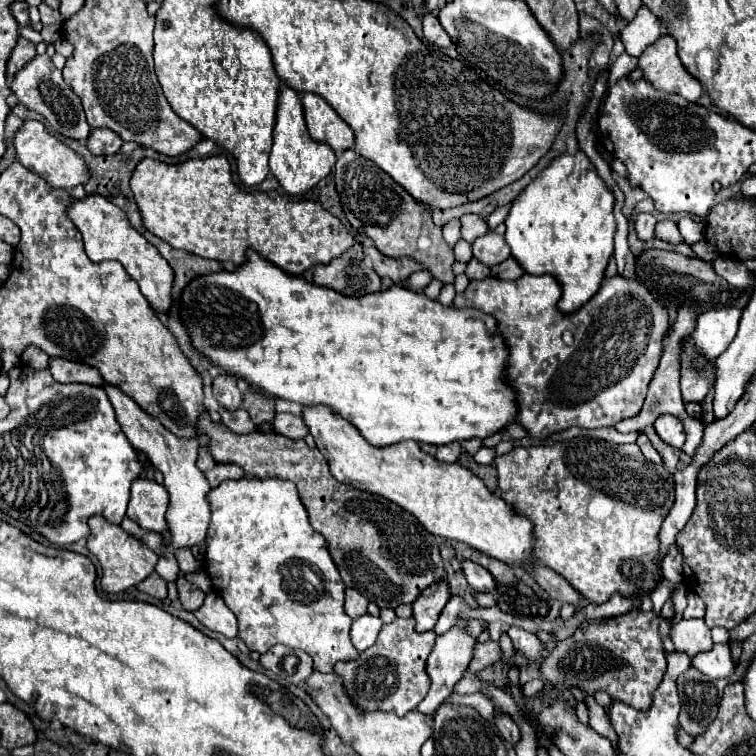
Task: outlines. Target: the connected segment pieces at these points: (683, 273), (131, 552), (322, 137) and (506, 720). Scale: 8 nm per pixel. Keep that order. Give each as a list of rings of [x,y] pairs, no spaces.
[[[643,250],[635,258],[635,274],[637,280],[645,284],[645,288],[665,306],[675,306],[677,310],[681,308],[691,308],[697,310],[699,314],[709,312],[709,310],[719,310],[725,306],[737,306],[743,308],[749,302],[749,296],[731,284],[727,284],[723,278],[719,278],[709,262],[697,260],[683,256],[679,252],[671,250]]]
[[[91,516],[89,518],[89,540],[87,540],[87,548],[91,550],[91,554],[97,556],[101,568],[103,568],[103,578],[101,578],[101,588],[107,594],[117,594],[123,592],[135,584],[139,584],[139,580],[145,580],[155,564],[157,564],[157,554],[153,550],[149,550],[145,544],[141,544],[139,540],[135,540],[131,534],[127,534],[121,526],[115,526],[111,522],[107,522],[103,516]]]
[[[303,94],[301,102],[303,102],[307,130],[313,140],[329,144],[337,154],[345,152],[355,144],[351,126],[347,126],[321,96]]]
[[[495,714],[495,726],[499,728],[501,736],[503,736],[507,742],[511,742],[511,744],[517,744],[517,742],[519,742],[521,734],[519,734],[519,728],[517,728],[517,724],[513,722],[511,716],[507,716],[507,714]]]

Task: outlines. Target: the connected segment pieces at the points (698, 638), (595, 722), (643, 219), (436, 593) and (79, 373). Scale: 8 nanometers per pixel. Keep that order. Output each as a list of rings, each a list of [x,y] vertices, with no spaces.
[[[703,618],[681,620],[677,626],[671,628],[671,640],[677,650],[687,652],[689,656],[711,650],[711,646],[713,646],[711,628],[707,628]]]
[[[583,692],[583,696],[585,696],[585,704],[587,704],[587,708],[589,708],[589,726],[595,728],[595,732],[599,732],[601,736],[607,736],[613,744],[617,744],[615,730],[611,730],[611,726],[609,726],[611,722],[609,722],[607,716],[605,716],[605,708],[599,706],[593,696],[587,696],[585,692]]]
[[[639,214],[635,220],[635,230],[639,240],[645,240],[645,242],[651,240],[655,236],[655,224],[657,220],[651,214]]]
[[[439,580],[431,584],[427,590],[423,590],[421,596],[413,602],[413,618],[417,620],[415,630],[417,632],[431,630],[439,620],[439,614],[449,598],[451,598],[451,586],[447,580]]]
[[[51,360],[49,370],[57,382],[83,382],[99,388],[103,388],[105,384],[99,370],[87,364],[75,364],[71,360]]]

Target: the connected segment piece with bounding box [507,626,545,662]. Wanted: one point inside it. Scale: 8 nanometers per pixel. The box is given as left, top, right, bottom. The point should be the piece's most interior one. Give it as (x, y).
(528, 645)

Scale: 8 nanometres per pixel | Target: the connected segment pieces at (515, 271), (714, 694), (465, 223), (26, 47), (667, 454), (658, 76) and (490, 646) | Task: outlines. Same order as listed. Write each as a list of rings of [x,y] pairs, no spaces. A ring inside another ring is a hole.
[[[507,258],[503,264],[497,264],[491,268],[491,276],[501,278],[501,280],[515,280],[523,274],[525,274],[523,268],[519,268],[519,264],[513,258]]]
[[[689,668],[689,672],[685,672],[679,678],[679,722],[687,734],[703,734],[707,730],[707,724],[711,724],[717,718],[719,700],[723,696],[725,686],[725,680],[709,680],[695,668]]]
[[[463,214],[461,216],[461,236],[467,242],[473,242],[475,238],[479,238],[487,232],[489,232],[489,224],[483,216],[479,216],[479,214]]]
[[[19,38],[19,40],[17,40],[17,46],[13,48],[11,58],[9,58],[9,62],[7,62],[7,76],[13,78],[15,72],[19,72],[29,60],[35,58],[35,54],[37,54],[37,52],[35,52],[35,44],[29,42],[29,40],[25,40],[25,38]]]
[[[645,428],[643,432],[649,436],[649,440],[651,440],[653,448],[661,454],[661,458],[663,458],[663,462],[665,462],[665,468],[673,474],[673,472],[677,470],[679,450],[677,450],[677,448],[671,448],[669,444],[663,444],[663,440],[659,440],[659,436],[655,436],[655,430],[653,430],[653,428]]]
[[[661,36],[657,42],[649,44],[639,56],[637,66],[655,90],[679,94],[689,102],[697,102],[703,94],[699,80],[691,78],[691,74],[683,68],[677,56],[677,42],[671,36]]]
[[[491,640],[487,644],[477,642],[475,648],[473,648],[473,658],[469,662],[467,672],[471,672],[471,674],[481,672],[483,668],[487,668],[487,666],[499,662],[499,660],[501,660],[501,648],[499,648],[497,642],[491,642]]]

